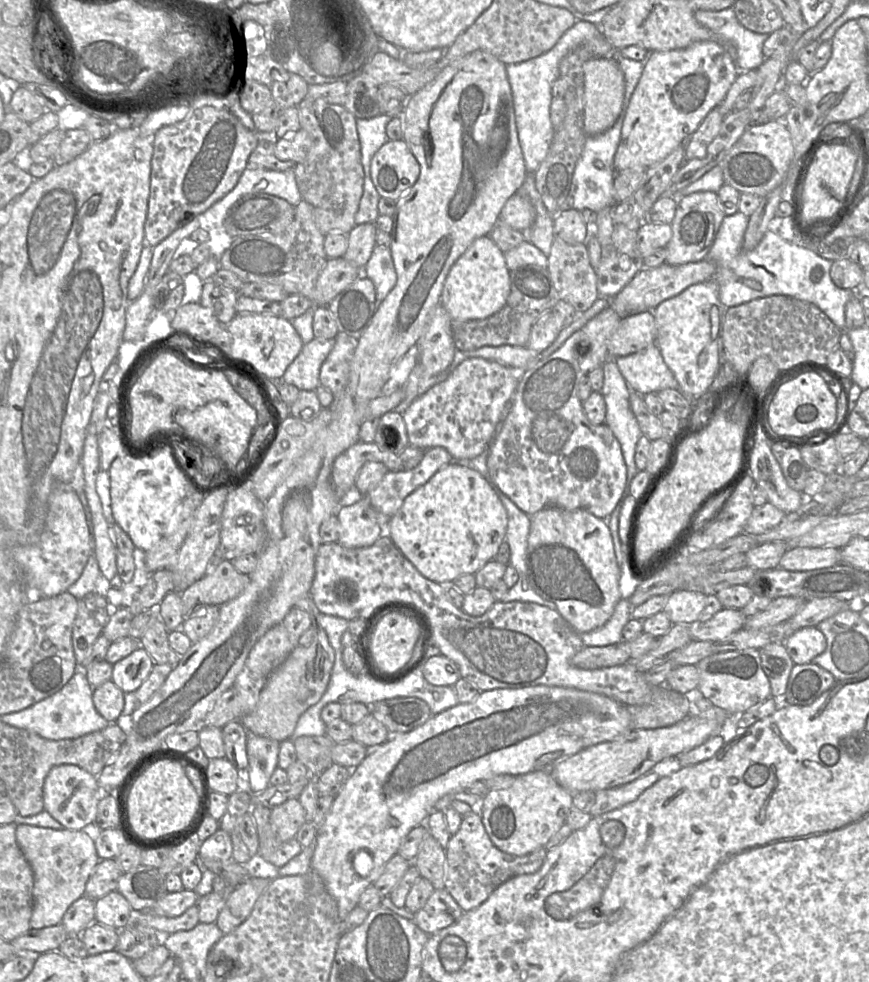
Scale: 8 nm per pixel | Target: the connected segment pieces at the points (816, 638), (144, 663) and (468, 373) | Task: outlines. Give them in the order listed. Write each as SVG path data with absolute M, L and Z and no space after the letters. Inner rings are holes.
M803 627L792 633L784 642L794 664L812 663L826 648L826 639L818 627Z
M138 646L127 657L113 664L111 680L124 693L135 692L150 674L154 661Z
M480 357L467 358L464 361L462 361L444 381L437 383L424 394L417 397L402 414L406 425L409 444L421 449L429 449L435 446L443 447L450 453L453 460L471 460L472 458L475 458L478 455L480 455L484 451L486 445L488 444L493 435L496 424L499 421L500 415L506 402L512 398L518 386L519 370L522 369L514 369L508 366L504 366L498 362L487 360Z

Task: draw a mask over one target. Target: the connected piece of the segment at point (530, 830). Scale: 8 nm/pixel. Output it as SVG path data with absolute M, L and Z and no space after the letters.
M549 770L517 776L507 788L489 790L482 800L482 821L492 843L501 851L525 856L545 847L566 823L573 809L571 792L561 787Z

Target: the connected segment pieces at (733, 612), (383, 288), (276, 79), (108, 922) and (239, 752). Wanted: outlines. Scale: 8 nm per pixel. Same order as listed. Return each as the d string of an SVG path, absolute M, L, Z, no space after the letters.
M723 608L705 622L689 625L692 640L716 642L744 628L746 617L738 609Z
M377 244L374 247L370 259L362 269L362 275L373 282L378 306L397 282L390 246Z
M274 69L272 77L272 97L281 110L298 106L307 97L309 84L299 75Z
M117 890L95 901L95 920L108 928L123 929L134 918L130 903Z
M234 720L222 728L225 757L237 770L248 769L247 739L248 731L239 720Z

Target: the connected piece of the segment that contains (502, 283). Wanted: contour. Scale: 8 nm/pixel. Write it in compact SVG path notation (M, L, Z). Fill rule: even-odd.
M481 236L450 268L441 293L441 305L452 320L485 319L505 305L510 294L509 273L504 253L490 236Z

